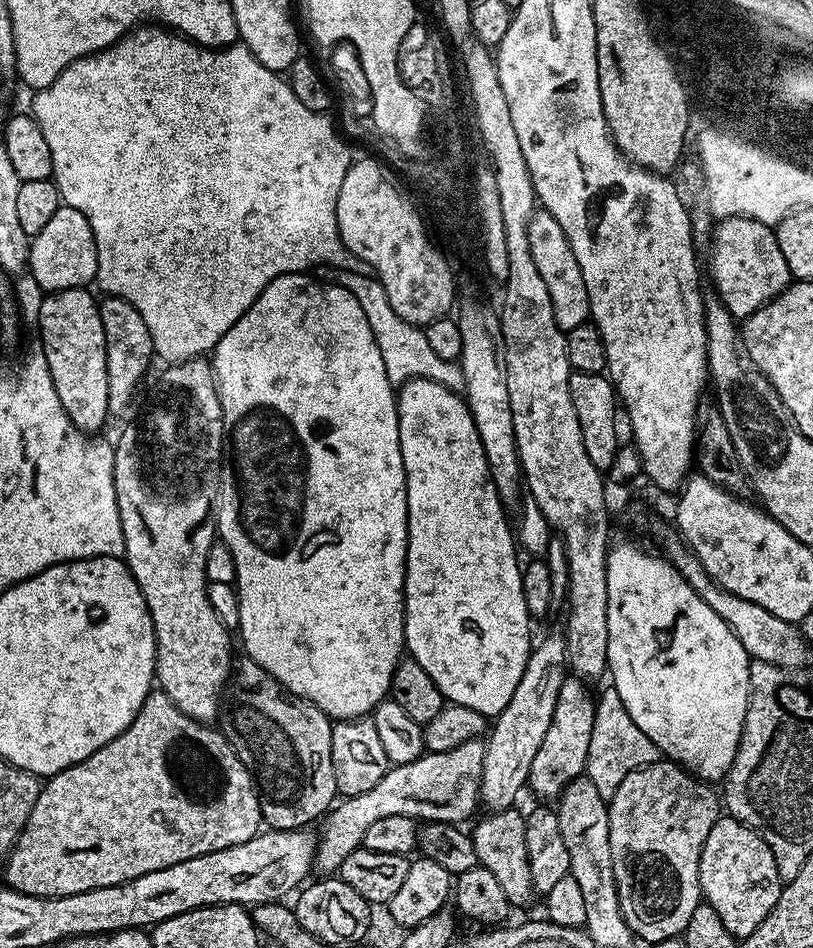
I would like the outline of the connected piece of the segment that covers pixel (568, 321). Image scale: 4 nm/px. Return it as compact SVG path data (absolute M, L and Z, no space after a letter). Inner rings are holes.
M537 210L528 220L528 237L530 258L534 258L534 266L538 268L538 274L542 276L542 282L546 282L546 290L550 292L556 325L567 334L570 330L589 323L590 302L586 294L586 282L582 282L578 258L574 258L574 250L570 250L570 242L566 234L562 234L562 226L554 222L549 212Z

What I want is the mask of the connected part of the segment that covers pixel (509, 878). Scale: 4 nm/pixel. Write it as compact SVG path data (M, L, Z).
M513 806L504 808L501 812L492 812L485 820L478 821L476 829L471 829L470 832L479 867L490 870L490 874L494 874L495 880L502 886L503 893L506 894L506 898L509 899L512 906L528 904L531 902L532 896L534 897L528 855L526 854L526 826L524 825L526 816L523 811L520 813L518 809L519 807Z

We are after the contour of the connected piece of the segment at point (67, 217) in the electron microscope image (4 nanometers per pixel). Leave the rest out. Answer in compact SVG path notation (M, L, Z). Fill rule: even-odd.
M61 206L54 210L50 222L38 230L36 236L31 237L28 245L27 271L38 282L44 293L88 288L96 279L98 270L98 254L94 234L90 230L90 222L78 214L78 210Z

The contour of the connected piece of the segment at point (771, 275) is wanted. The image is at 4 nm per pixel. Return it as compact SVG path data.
M735 216L729 220L721 220L715 225L710 241L712 248L712 284L716 287L715 295L726 306L726 310L737 321L743 322L753 316L762 306L766 306L776 296L782 295L793 283L790 270L786 266L786 258L782 258L782 250L778 247L778 238L769 225Z

